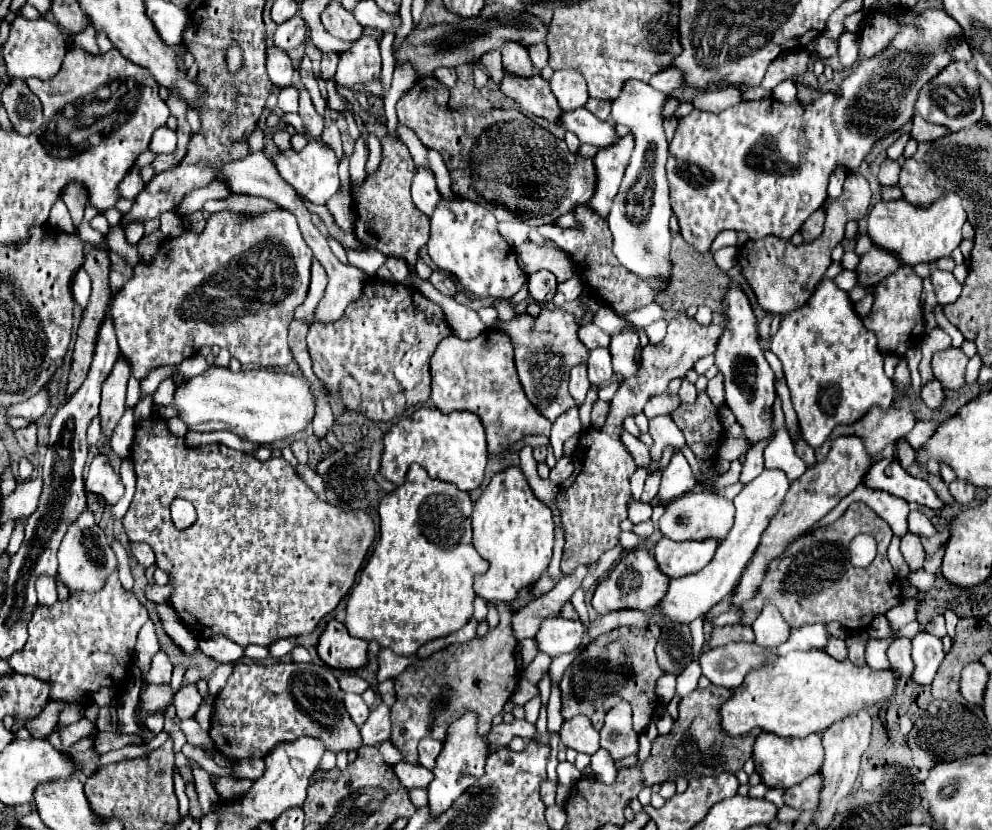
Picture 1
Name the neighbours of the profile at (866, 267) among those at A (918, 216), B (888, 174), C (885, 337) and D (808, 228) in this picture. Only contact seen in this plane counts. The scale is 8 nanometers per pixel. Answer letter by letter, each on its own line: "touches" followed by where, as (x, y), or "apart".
A: touches (892, 253)
B: apart
C: touches (889, 274)
D: apart

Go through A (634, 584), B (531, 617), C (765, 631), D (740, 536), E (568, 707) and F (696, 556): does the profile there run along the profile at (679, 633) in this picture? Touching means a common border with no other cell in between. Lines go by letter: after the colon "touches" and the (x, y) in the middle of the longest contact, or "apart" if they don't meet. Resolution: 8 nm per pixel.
A: apart
B: apart
C: apart
D: touches (677, 622)
E: touches (656, 658)
F: apart

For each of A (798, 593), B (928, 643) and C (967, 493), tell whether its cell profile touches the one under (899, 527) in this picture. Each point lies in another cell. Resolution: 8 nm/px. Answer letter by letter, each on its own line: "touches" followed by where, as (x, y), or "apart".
A: touches (880, 516)
B: apart
C: apart

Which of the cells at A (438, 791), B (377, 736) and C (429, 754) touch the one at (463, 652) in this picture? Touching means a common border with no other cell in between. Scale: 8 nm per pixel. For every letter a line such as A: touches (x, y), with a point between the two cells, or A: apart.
A: touches (461, 716)
B: touches (391, 723)
C: touches (419, 743)

